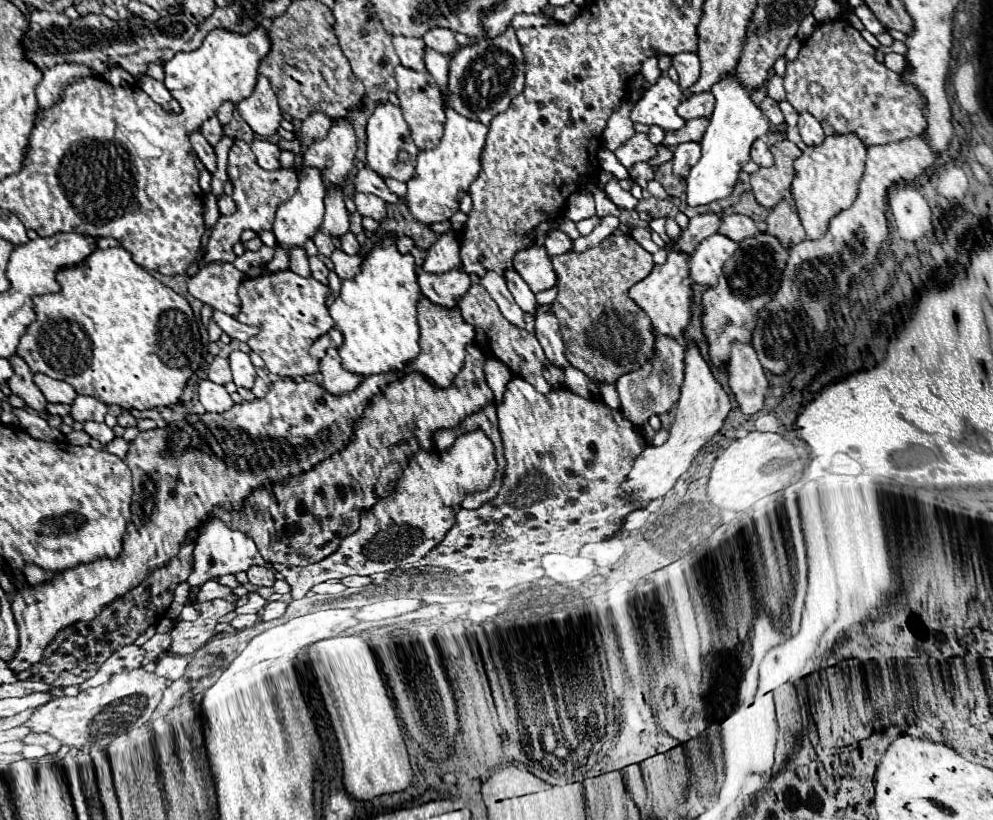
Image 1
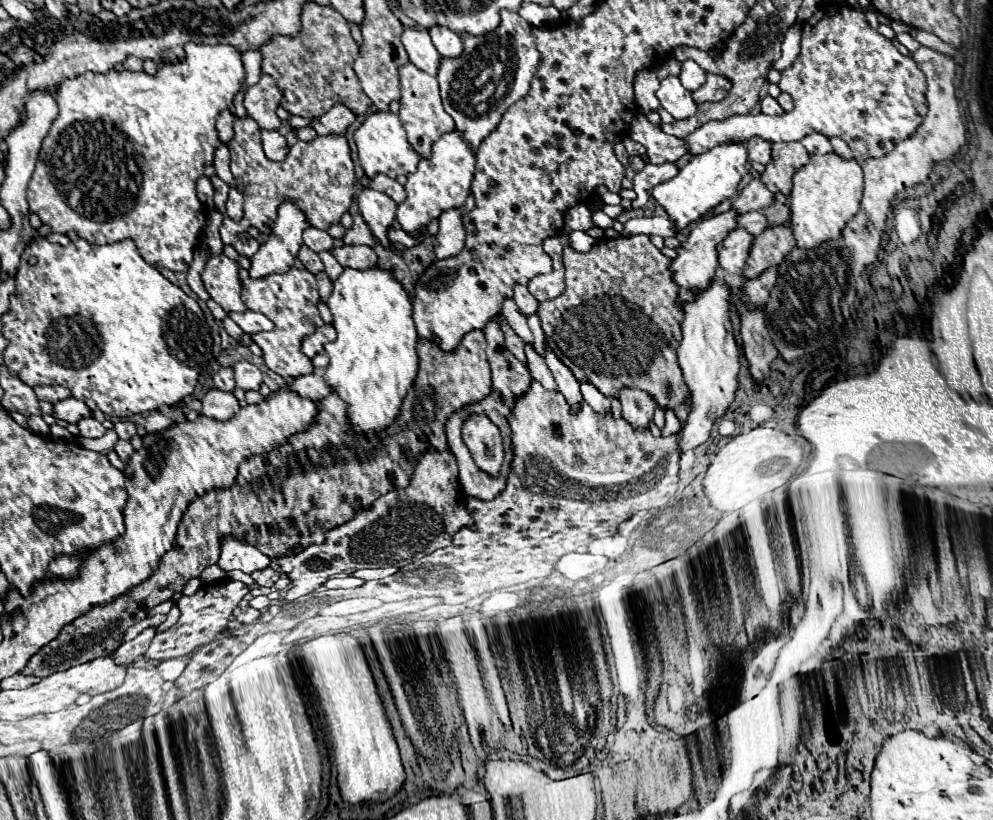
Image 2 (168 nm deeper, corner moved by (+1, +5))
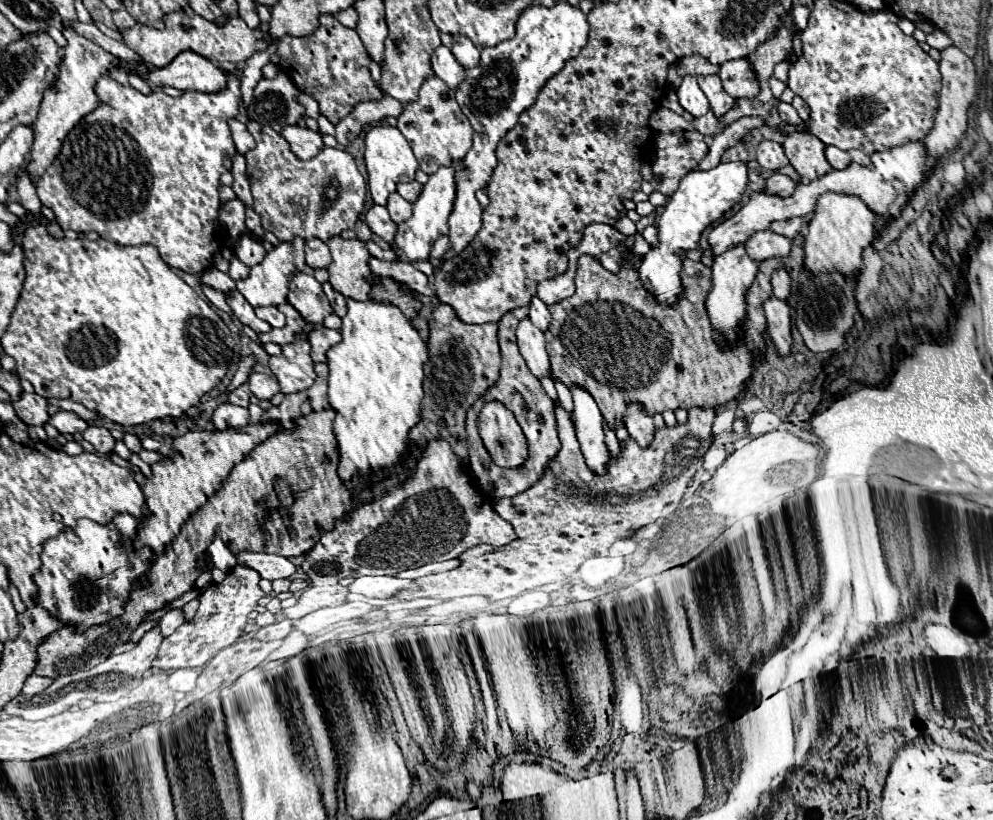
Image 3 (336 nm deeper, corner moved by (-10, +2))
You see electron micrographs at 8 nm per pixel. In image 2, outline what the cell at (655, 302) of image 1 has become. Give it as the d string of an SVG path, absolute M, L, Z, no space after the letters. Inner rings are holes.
M728 210L724 214L700 220L696 224L696 228L690 232L690 236L686 238L686 242L678 248L678 258L672 260L672 272L674 272L674 280L676 284L680 284L680 296L678 296L678 304L684 304L686 300L692 300L694 294L698 290L704 290L710 284L710 278L714 278L716 268L718 268L718 250L716 246L734 230L738 228L738 212L736 210Z

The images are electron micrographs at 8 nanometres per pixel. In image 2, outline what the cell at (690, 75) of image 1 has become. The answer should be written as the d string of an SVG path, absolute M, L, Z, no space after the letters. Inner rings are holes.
M686 60L682 64L682 72L680 72L680 80L682 86L690 92L696 92L704 82L706 82L706 72L694 62L694 60Z

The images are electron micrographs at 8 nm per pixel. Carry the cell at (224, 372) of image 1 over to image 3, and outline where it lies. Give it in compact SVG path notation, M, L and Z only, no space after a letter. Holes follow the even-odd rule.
M243 383L243 385L239 385L235 391L229 393L229 403L233 403L233 405L241 405L241 407L247 407L247 405L249 405L249 397L251 397L249 385Z

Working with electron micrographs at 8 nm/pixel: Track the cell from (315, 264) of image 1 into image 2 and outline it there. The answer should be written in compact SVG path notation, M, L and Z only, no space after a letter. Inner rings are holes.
M326 272L316 274L316 280L318 280L318 294L320 294L320 300L326 302L328 296L330 296L330 292L332 292L332 282L330 282L330 278L326 276Z

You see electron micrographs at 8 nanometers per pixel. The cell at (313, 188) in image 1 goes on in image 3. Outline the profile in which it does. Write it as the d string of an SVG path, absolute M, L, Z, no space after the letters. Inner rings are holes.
M295 237L293 241L289 241L289 243L279 243L277 247L273 247L267 255L265 255L265 259L259 263L259 265L255 265L255 267L251 267L251 273L249 273L249 277L247 279L241 279L241 281L237 281L237 289L245 295L245 299L253 305L253 307L259 307L259 305L279 305L279 303L285 303L287 301L287 291L289 291L289 281L297 275L297 273L301 273L303 269L305 269L305 239L301 239L301 237ZM291 243L295 243L295 249L293 249L293 245ZM295 251L303 251L303 255L299 257L299 255L295 255Z

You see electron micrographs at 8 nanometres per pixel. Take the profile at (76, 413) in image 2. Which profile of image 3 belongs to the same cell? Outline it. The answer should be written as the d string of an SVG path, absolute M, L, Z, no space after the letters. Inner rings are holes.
M59 411L59 413L55 413L55 415L49 419L49 423L55 425L61 435L65 435L65 433L69 433L69 435L73 435L73 433L83 433L83 431L89 427L87 421L83 421L79 415L75 415L75 413L71 413L71 411Z

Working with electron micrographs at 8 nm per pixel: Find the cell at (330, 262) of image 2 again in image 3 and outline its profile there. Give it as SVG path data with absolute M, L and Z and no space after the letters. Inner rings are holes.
M331 237L327 245L333 255L333 263L327 267L331 275L329 283L345 297L367 301L371 291L367 277L371 275L371 269L367 265L369 251L365 243L359 239L347 241L341 237Z

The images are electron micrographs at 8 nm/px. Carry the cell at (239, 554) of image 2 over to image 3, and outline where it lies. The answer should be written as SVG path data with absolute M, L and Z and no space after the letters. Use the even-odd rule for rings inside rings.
M241 551L237 553L237 563L243 567L255 569L263 579L275 581L275 579L287 579L297 569L295 565L281 555L269 555L269 553L253 553L253 551Z

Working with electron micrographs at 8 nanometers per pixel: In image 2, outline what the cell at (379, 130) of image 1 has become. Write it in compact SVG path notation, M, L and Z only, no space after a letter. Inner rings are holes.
M392 112L370 114L362 122L362 126L354 132L354 142L356 142L356 148L358 148L360 166L362 166L362 170L366 172L368 178L374 178L376 174L386 174L388 178L396 178L400 174L416 172L420 156L416 152L412 152L412 148L406 140L406 132L400 124L400 118Z

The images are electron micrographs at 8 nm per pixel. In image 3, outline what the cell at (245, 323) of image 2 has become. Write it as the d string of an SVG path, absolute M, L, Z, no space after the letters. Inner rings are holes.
M257 307L255 315L263 321L267 321L271 327L277 327L277 329L285 327L285 315L277 307Z

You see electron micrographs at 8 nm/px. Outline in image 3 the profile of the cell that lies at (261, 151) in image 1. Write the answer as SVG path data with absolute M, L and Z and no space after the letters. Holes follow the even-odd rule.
M299 125L285 127L281 135L287 139L291 151L293 151L299 159L311 159L311 157L315 157L315 155L323 149L321 133L309 131L307 127L299 127Z

